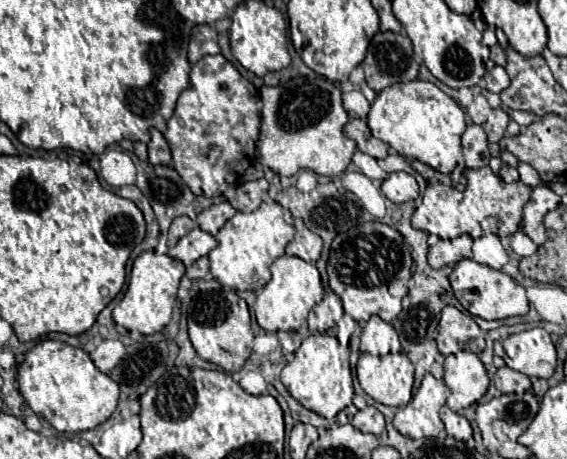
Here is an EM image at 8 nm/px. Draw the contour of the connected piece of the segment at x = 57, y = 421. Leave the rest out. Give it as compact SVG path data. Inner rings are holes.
M56 340L38 342L18 366L18 390L26 404L58 432L82 432L106 422L118 404L116 382L100 372L90 354Z

